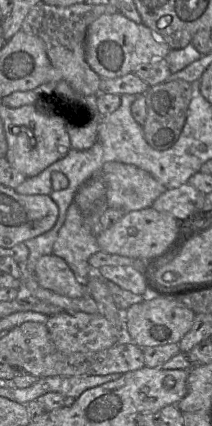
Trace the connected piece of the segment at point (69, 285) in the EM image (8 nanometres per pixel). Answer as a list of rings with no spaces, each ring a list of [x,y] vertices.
[[[54,254],[39,258],[35,277],[40,286],[61,295],[79,298],[88,294],[87,287],[76,278],[66,261]]]

